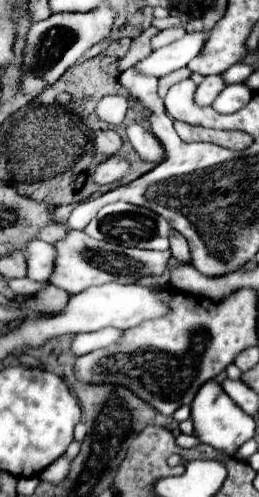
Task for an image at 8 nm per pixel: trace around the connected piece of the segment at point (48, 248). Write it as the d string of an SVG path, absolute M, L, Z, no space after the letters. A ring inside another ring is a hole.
M31 241L27 247L27 267L29 267L29 279L35 281L47 281L47 277L53 273L57 259L57 249L53 243L45 241Z

